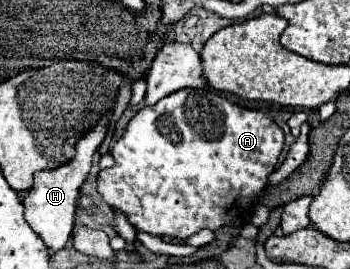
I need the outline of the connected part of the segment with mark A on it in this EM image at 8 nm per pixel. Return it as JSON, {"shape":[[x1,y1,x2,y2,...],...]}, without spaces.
{"shape":[[185,88,165,96,155,106,143,106,135,112,127,132,111,150,115,164,99,172,97,192,103,202,119,210,135,230,159,238,175,238,185,244,189,236,203,228,219,230,231,222,249,222,255,200,267,186,283,146,283,130,263,112,241,108,207,88]]}

